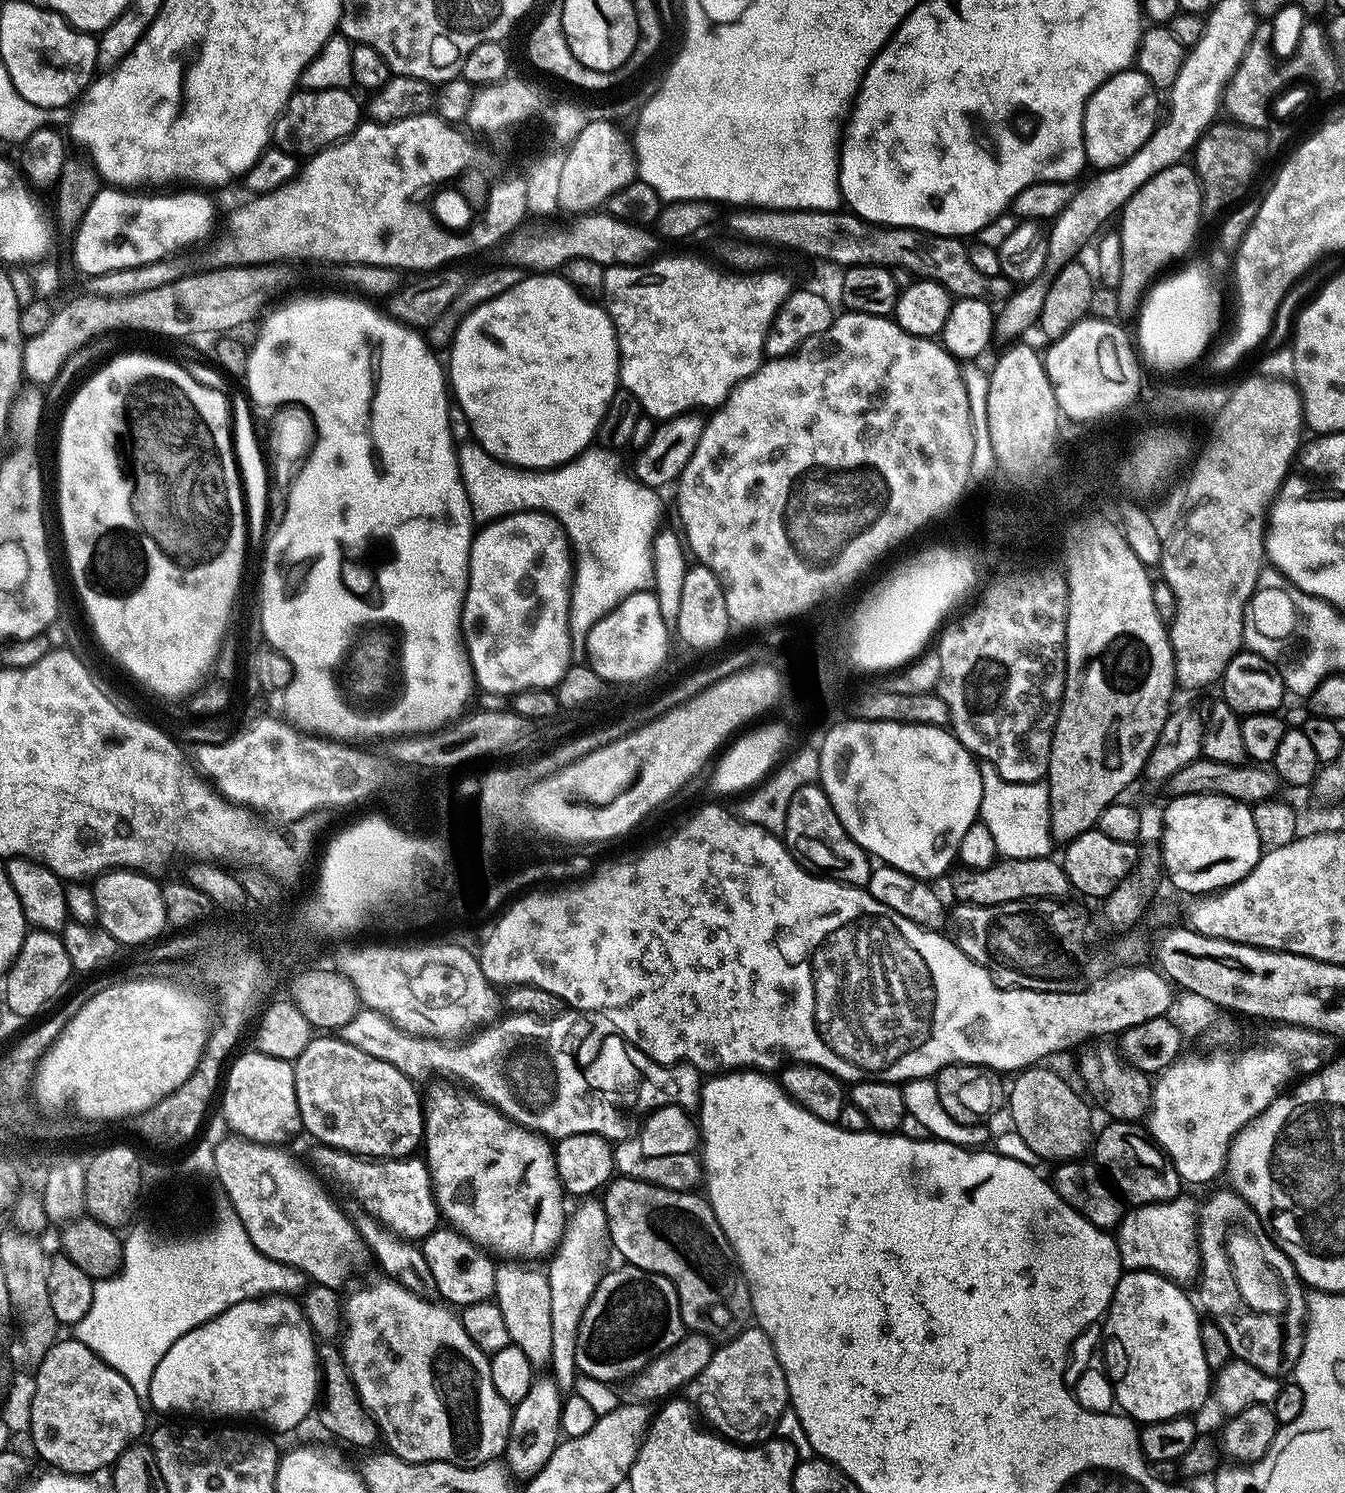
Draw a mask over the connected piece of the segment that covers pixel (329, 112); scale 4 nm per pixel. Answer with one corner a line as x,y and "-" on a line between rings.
347,88
318,90
310,92
297,90
288,99
280,117
274,125
274,140
279,147
293,153
308,152
315,154
323,148
331,148
342,140
347,140
362,123
362,104
352,97

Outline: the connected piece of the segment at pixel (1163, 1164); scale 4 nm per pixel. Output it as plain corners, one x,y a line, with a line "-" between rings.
1112,1120
1101,1132
1099,1129
1094,1136
1095,1163
1104,1172
1108,1171
1107,1179
1114,1185
1115,1191
1125,1201
1133,1200
1133,1205
1164,1204
1175,1200
1182,1192
1182,1181
1176,1167
1143,1131
1136,1132
1136,1128
1135,1123

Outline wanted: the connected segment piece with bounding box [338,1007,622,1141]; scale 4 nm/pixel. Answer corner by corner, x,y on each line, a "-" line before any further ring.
361,1007
350,1023
338,1030
338,1036
350,1046
358,1046
362,1054
390,1062
390,1066
405,1072
413,1082
421,1082
427,1076
461,1080
507,1120
543,1138
552,1136
557,1141
564,1136
591,1132
611,1137
612,1132
618,1131
622,1116
604,1116
606,1106
598,1104
600,1098
592,1098
592,1092
582,1092
584,1084
578,1078
578,1070
564,1070
564,1066
584,1064
574,1062
584,1060
574,1058
574,1046
578,1040
588,1038
589,1030
584,1028
590,1028
593,1021
575,1010
564,1010
551,1018
515,1014
507,1018
497,1019
463,1042
441,1042
404,1032
382,1013

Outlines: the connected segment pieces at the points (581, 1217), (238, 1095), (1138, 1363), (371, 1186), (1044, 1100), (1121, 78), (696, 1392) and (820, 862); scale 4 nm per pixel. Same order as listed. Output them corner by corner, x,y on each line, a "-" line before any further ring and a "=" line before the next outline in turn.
588,1198
577,1204
580,1205
573,1212
571,1209
567,1217
564,1237
560,1239
551,1257
552,1265
547,1265
546,1268
550,1282
550,1327
554,1342
550,1370
561,1393
564,1394
571,1393
576,1387
578,1330
582,1322
582,1314
592,1300
594,1290
600,1285
601,1276
606,1271
604,1259
607,1258
610,1248
608,1214
603,1203
599,1199
=
259,1050
251,1051
242,1053
238,1058
236,1056
227,1069
222,1084
224,1120
232,1127
229,1129
235,1135
245,1140
273,1146
287,1145
287,1140
302,1128
298,1098
294,1090
296,1069
293,1061
274,1058
=
1131,1270
1125,1271
1121,1275
1118,1286
1112,1295
1112,1303
1108,1305
1106,1313
1106,1332
1107,1335
1113,1336
1114,1339
1120,1343
1124,1350
1125,1356
1128,1358
1128,1366
1124,1372
1124,1377
1120,1382
1115,1383
1115,1403
1118,1405
1119,1411
1123,1415
1131,1418
1133,1421
1139,1422
1141,1425
1153,1424
1159,1420
1173,1420
1175,1416
1188,1416
1189,1414
1196,1414
1200,1407
1203,1406
1207,1400
1210,1400
1210,1369
1206,1362
1206,1354
1202,1354
1202,1338
1200,1337
1200,1326
1202,1323
1201,1317
1196,1317
1198,1313
1197,1305
1183,1292
1181,1285
1175,1280
1170,1280
1166,1276
1160,1276
1156,1272
1134,1272
=
328,1148
324,1160
340,1180
356,1184
356,1192
364,1199
363,1211
385,1224
392,1232
413,1242
423,1241
435,1232
441,1223
440,1209
436,1207
436,1194
428,1165
418,1158
365,1158
355,1152
342,1152
=
1029,1066
1015,1073
1016,1081
1010,1084
1006,1092
1006,1109
1012,1115
1011,1127
1041,1161
1054,1160
1053,1162
1075,1161
1083,1157
1083,1152
1090,1148
1090,1137
1093,1135
1092,1116
1088,1113
1089,1101
1083,1095
1079,1096
1062,1077
1056,1072
1051,1072
1045,1066
=
1139,70
1114,74
1084,103
1084,159
1093,169
1116,168
1129,160
1158,127
1158,90
=
749,1326
733,1340
721,1343
713,1351
705,1369
687,1384
686,1396
694,1405
695,1411
703,1419
705,1416
719,1435
741,1446
759,1446
773,1439
781,1414
790,1408
786,1374
778,1362
778,1354
770,1338
759,1326
=
819,783
802,786
802,790
798,790
794,798
790,798
790,810
786,814
782,839
805,865
827,874
842,884
851,884
853,888
864,888
868,879
872,877
873,861
868,853
858,846
858,842
850,838
838,814
834,814
830,798

